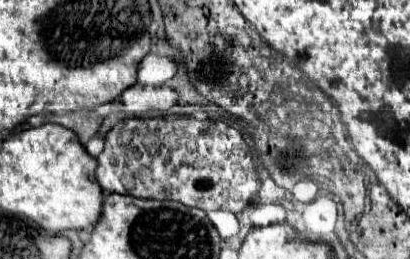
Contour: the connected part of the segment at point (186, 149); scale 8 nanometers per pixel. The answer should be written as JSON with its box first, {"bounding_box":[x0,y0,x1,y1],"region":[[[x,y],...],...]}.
{"bounding_box":[97,116,261,214],"region":[[[163,116],[123,120],[105,136],[105,150],[97,156],[97,162],[97,182],[105,192],[151,200],[175,200],[185,206],[197,206],[205,212],[227,210],[239,214],[257,198],[261,188],[251,148],[243,140],[241,130],[215,118],[197,120],[193,116]]]}

